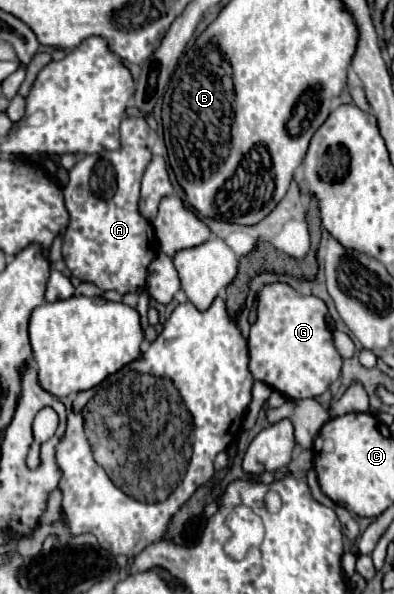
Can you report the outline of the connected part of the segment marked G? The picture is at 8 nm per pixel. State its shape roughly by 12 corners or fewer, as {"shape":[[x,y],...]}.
{"shape":[[270,283],[250,329],[250,371],[298,401],[342,357],[328,307]]}

